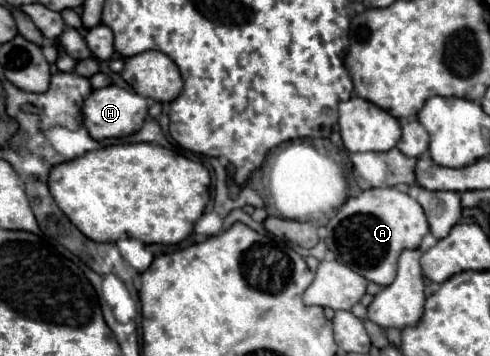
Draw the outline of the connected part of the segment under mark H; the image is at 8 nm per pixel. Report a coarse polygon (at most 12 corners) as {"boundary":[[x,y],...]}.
{"boundary":[[116,85],[92,91],[82,107],[96,141],[136,133],[148,99]]}

